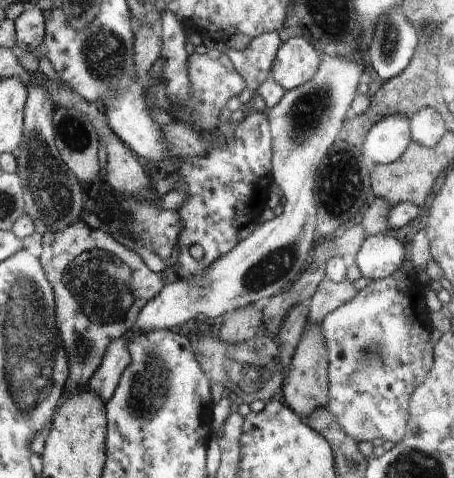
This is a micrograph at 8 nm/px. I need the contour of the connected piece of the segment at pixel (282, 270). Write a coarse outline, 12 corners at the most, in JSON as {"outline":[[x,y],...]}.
{"outline":[[323,58],[266,110],[283,212],[197,277],[166,282],[110,341],[105,403],[135,335],[283,292],[323,238],[314,182],[363,62]]}

